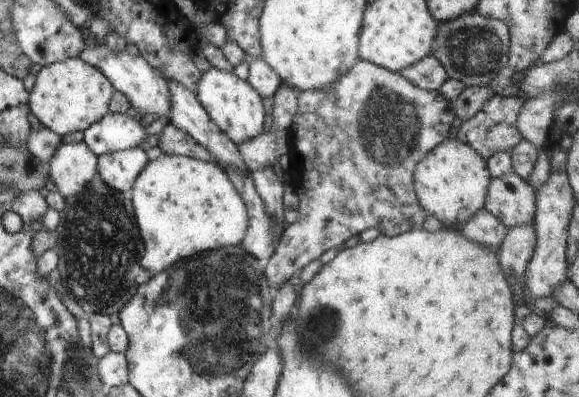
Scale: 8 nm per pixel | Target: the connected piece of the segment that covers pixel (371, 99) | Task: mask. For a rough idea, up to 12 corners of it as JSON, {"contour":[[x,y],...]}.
{"contour":[[361,59],[299,92],[300,215],[273,292],[369,228],[427,213],[412,174],[449,138],[440,92]]}

